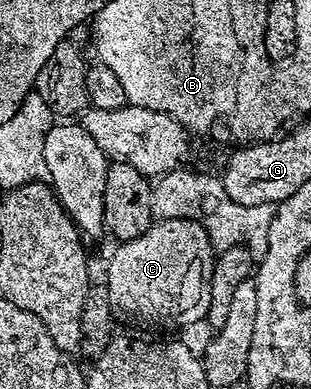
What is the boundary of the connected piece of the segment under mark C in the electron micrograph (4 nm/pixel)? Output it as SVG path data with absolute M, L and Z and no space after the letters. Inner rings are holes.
M187 219L154 222L144 235L120 242L115 248L117 249L107 267L107 277L103 281L108 287L109 301L116 318L145 325L167 325L173 329L180 329L206 318L210 303L212 269L217 253L204 227L199 223Z

